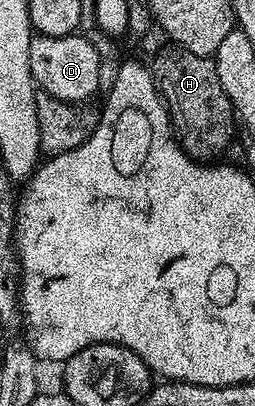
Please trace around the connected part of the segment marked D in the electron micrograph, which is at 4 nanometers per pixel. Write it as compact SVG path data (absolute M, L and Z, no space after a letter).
M81 33L71 35L37 35L31 41L31 73L33 82L44 94L65 103L81 105L101 87L101 55Z

